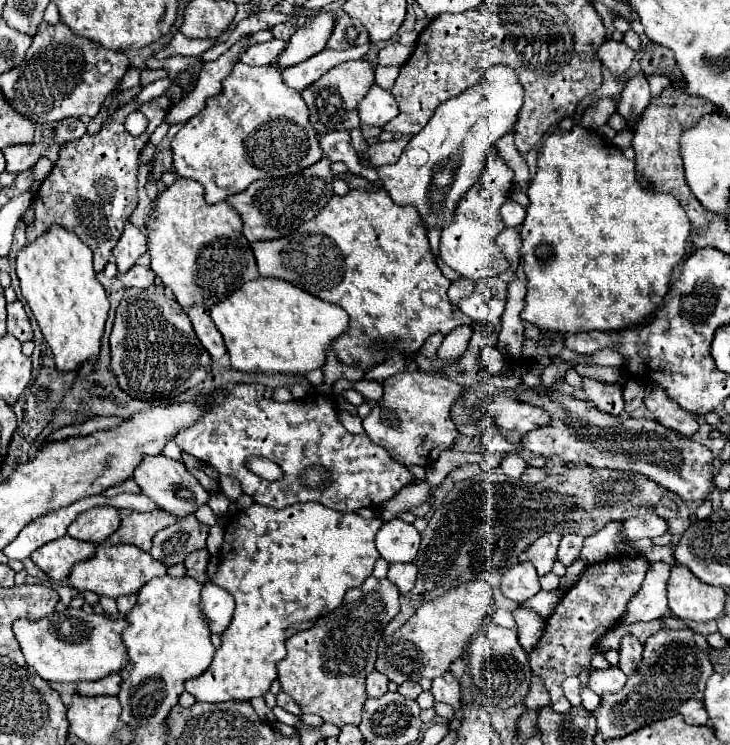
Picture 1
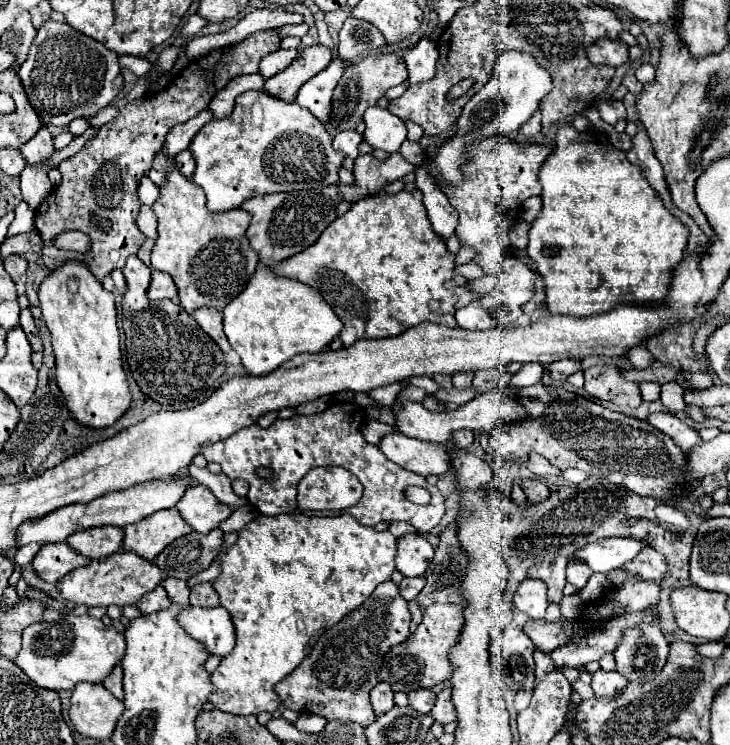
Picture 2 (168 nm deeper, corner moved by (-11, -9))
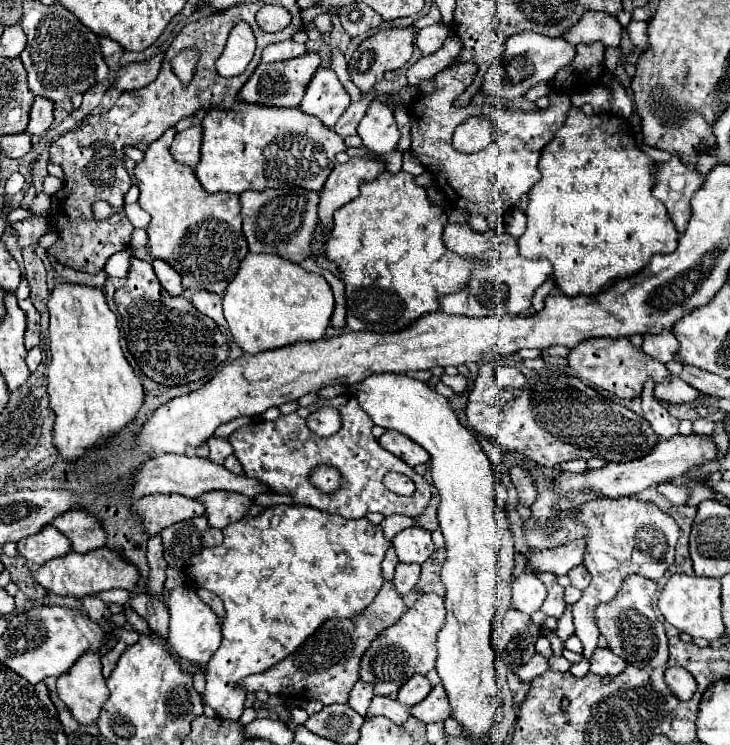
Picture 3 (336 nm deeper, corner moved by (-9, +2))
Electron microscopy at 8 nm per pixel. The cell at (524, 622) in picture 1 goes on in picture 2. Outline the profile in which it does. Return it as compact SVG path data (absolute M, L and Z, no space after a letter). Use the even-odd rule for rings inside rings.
M540 649L534 651L534 661L536 661L536 677L544 679L544 675L548 675L554 669L554 663L550 659L548 653L542 653Z

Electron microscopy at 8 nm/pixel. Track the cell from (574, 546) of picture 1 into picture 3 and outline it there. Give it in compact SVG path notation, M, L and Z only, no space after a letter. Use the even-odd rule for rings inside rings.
M574 566L574 568L568 572L568 578L570 578L572 586L576 586L578 590L586 590L588 584L590 584L590 574L586 572L584 566Z

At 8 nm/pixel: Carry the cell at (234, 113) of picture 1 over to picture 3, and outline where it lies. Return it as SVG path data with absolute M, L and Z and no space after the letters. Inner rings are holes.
M236 102L228 112L210 110L202 120L202 128L202 154L196 166L196 176L206 192L242 194L246 190L266 188L306 188L318 192L334 168L334 156L346 150L342 136L326 128L314 116L304 114L300 108L264 108L258 104Z

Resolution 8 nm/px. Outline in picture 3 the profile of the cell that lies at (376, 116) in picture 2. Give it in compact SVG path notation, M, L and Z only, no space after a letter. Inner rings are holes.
M374 102L358 124L358 136L362 138L362 144L378 156L396 150L400 132L390 108Z

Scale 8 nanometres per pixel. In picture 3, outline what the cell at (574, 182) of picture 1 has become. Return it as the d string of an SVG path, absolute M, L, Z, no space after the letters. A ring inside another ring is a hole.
M570 108L568 112L568 118L564 122L564 126L554 134L554 138L542 148L542 154L540 154L540 182L534 184L534 188L528 192L528 208L526 208L526 218L528 218L528 226L526 226L526 232L518 238L518 246L520 246L520 254L526 256L526 258L534 258L534 260L550 260L552 266L554 266L554 282L556 286L566 294L566 296L580 296L580 294L594 294L594 292L602 292L602 288L610 286L614 280L622 280L626 276L632 276L636 272L640 272L654 254L658 252L674 252L676 244L678 244L678 232L674 228L674 222L670 220L668 212L666 212L666 206L656 200L652 196L652 187L655 182L653 176L654 160L642 150L636 146L634 142L634 134L632 134L632 128L630 128L630 122L626 118L620 118L620 116L614 116L610 112L604 112L604 114L594 114L594 116L586 116L582 112L582 108Z

